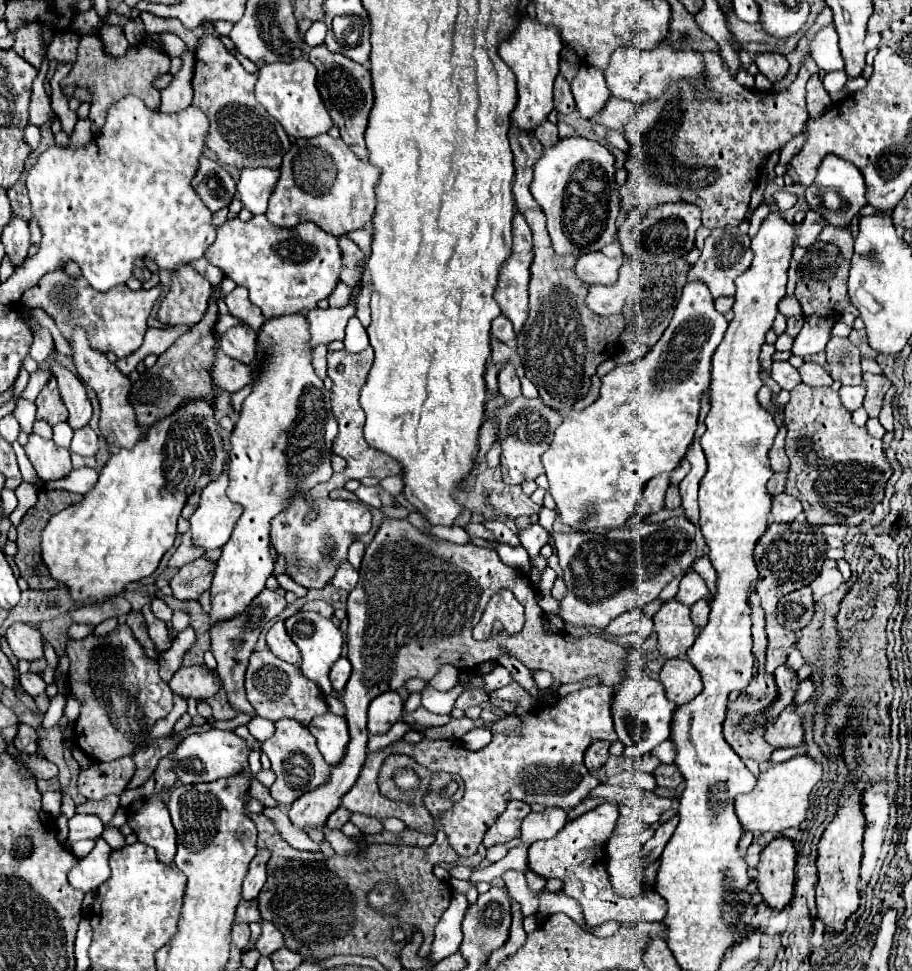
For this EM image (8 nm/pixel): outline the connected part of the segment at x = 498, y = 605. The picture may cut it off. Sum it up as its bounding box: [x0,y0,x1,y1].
[474,590,524,640]

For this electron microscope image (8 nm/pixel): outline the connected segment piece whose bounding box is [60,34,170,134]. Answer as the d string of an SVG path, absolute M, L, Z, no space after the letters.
M84 34L80 36L78 44L78 58L70 70L70 74L61 82L61 88L67 85L80 86L92 92L92 104L90 104L90 122L92 122L92 132L98 134L100 128L104 126L106 112L110 104L116 100L124 98L126 94L134 94L142 98L148 108L158 108L160 106L160 90L154 88L154 80L162 74L170 72L170 56L162 50L154 50L150 44L130 44L124 56L110 56L104 50L104 42L98 34Z

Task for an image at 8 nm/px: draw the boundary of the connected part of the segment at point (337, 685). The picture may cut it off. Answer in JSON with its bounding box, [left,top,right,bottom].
[330,658,352,692]

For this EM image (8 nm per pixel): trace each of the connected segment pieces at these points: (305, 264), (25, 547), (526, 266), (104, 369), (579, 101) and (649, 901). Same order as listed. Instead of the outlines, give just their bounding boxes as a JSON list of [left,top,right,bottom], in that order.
[[206,216,342,318],[14,488,82,588],[496,212,534,334],[70,328,142,448],[570,66,608,118],[528,802,668,926]]

